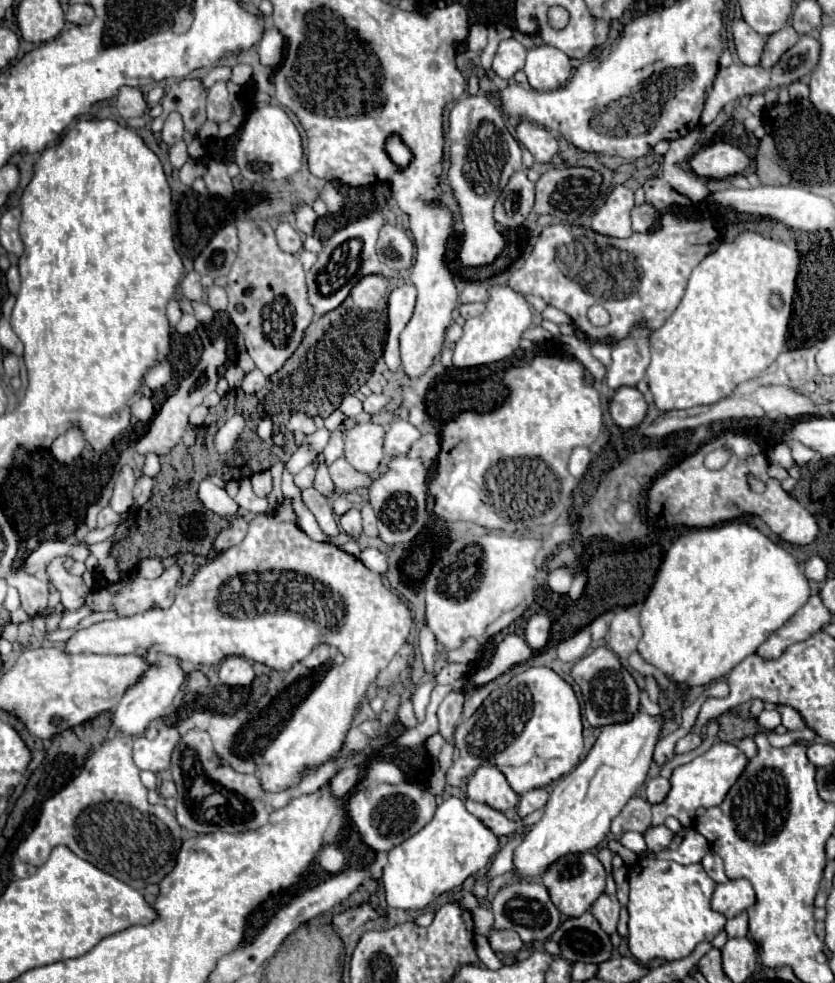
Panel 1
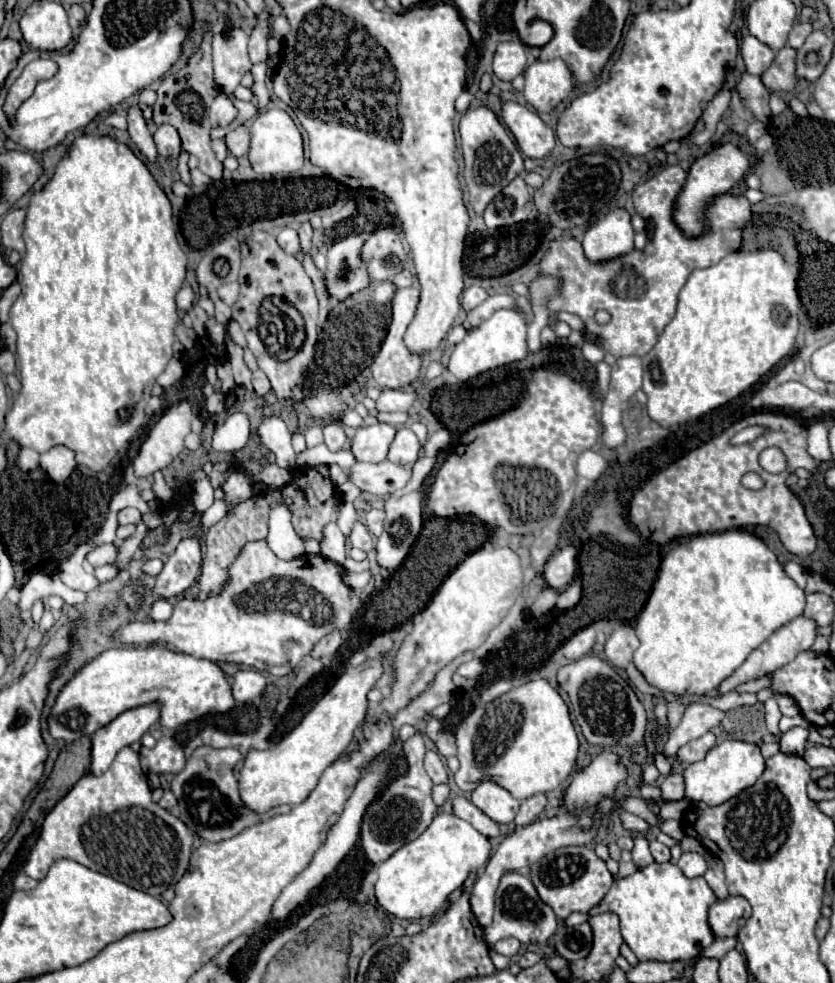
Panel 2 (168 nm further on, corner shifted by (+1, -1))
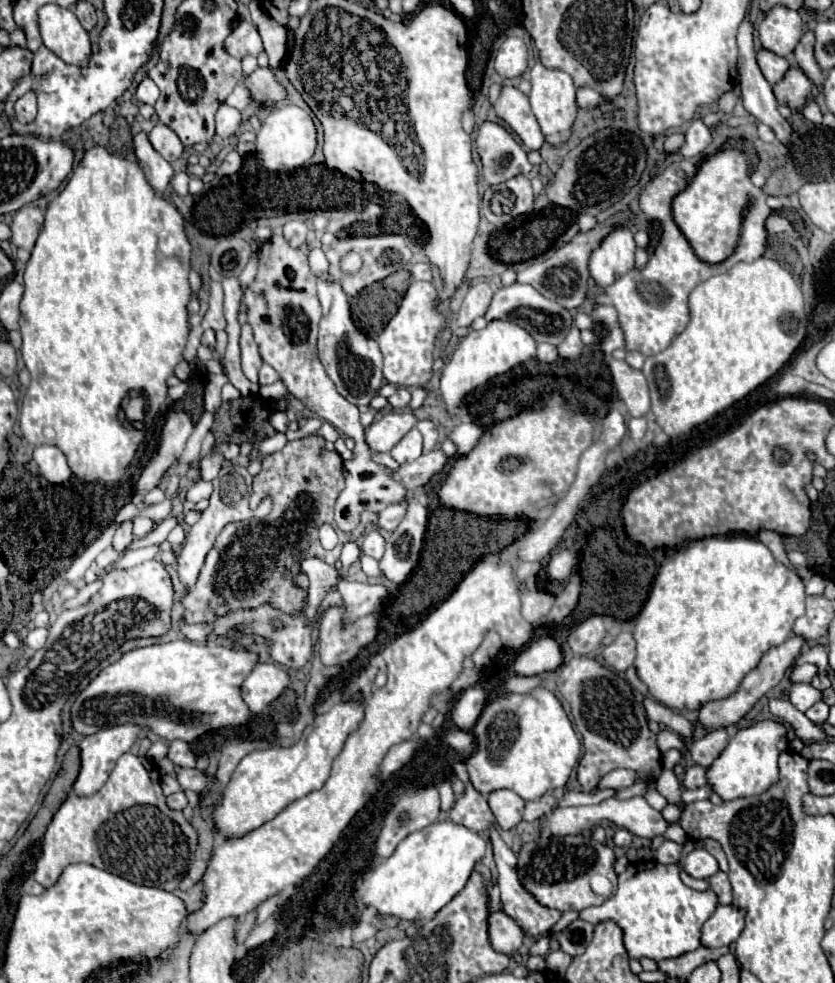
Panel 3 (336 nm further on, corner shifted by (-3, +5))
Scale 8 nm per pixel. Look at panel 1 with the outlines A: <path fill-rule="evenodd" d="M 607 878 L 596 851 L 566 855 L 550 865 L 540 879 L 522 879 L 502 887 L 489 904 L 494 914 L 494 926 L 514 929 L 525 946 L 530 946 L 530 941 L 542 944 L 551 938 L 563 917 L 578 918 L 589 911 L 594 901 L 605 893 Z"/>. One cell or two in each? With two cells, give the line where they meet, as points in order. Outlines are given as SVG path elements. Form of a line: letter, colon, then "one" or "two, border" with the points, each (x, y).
A: two, border (540, 879), (548, 891), (553, 905), (562, 917)

